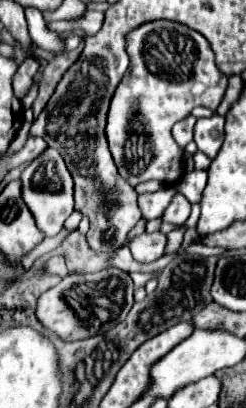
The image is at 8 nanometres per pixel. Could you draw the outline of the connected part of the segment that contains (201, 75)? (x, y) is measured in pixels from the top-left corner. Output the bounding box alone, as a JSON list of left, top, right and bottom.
[105,21,227,187]

